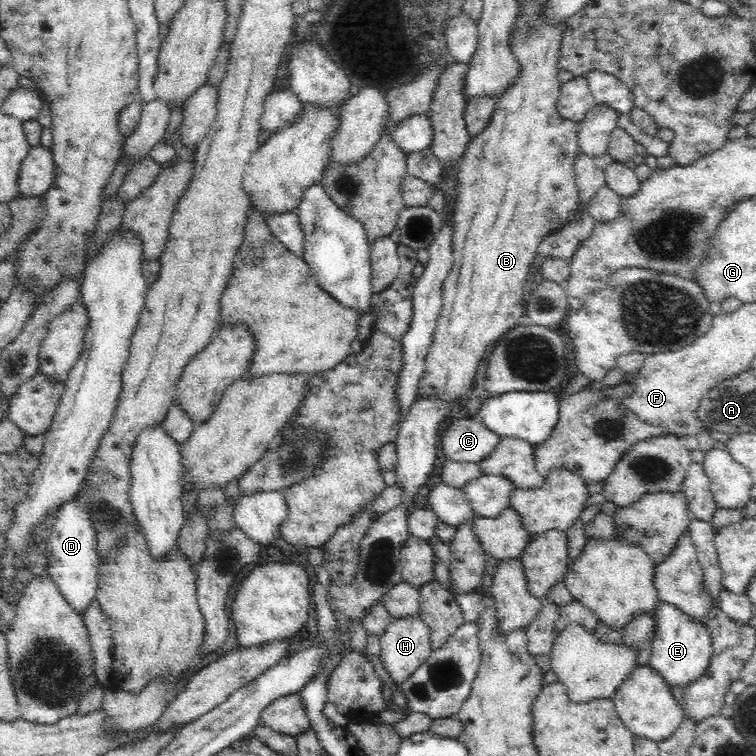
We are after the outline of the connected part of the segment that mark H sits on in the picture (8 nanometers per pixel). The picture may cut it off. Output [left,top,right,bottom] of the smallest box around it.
[380,614,430,684]

